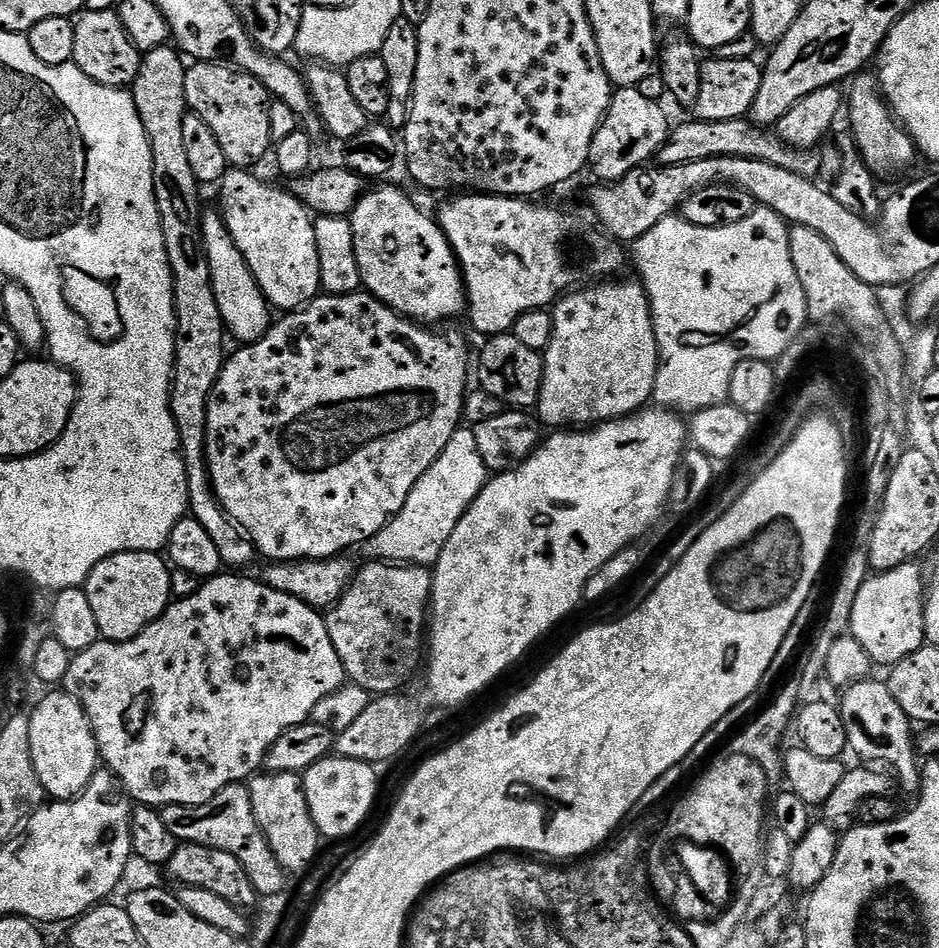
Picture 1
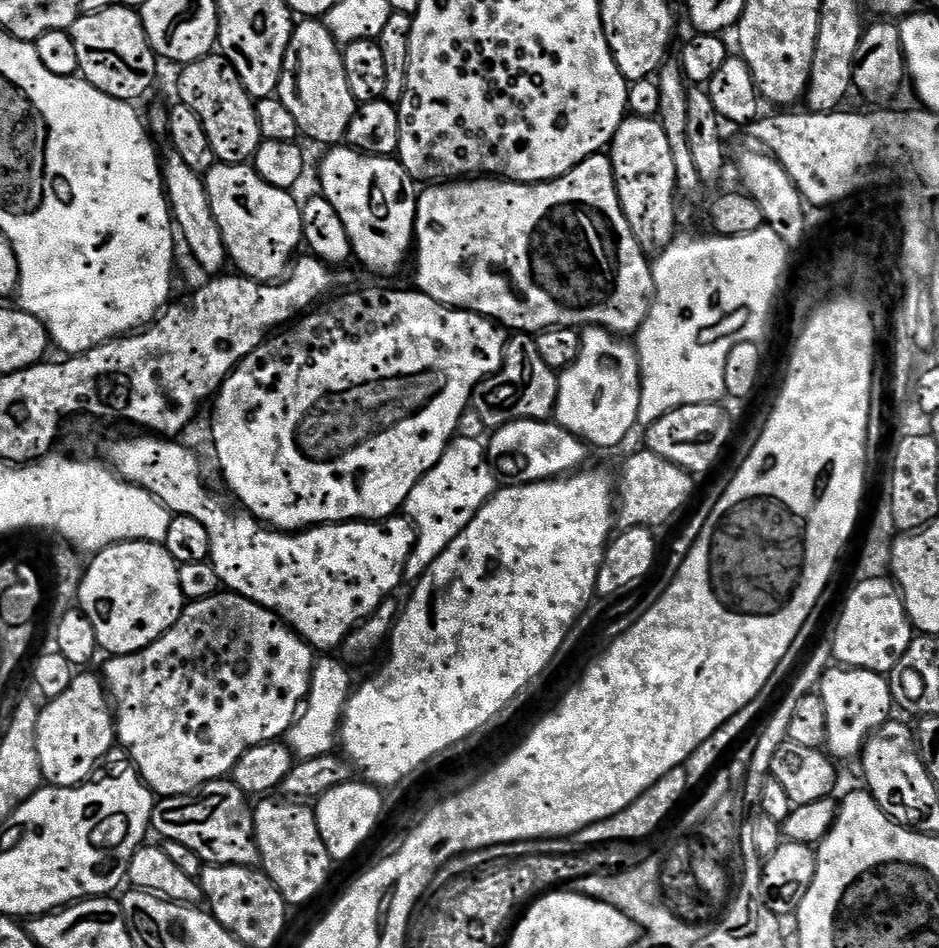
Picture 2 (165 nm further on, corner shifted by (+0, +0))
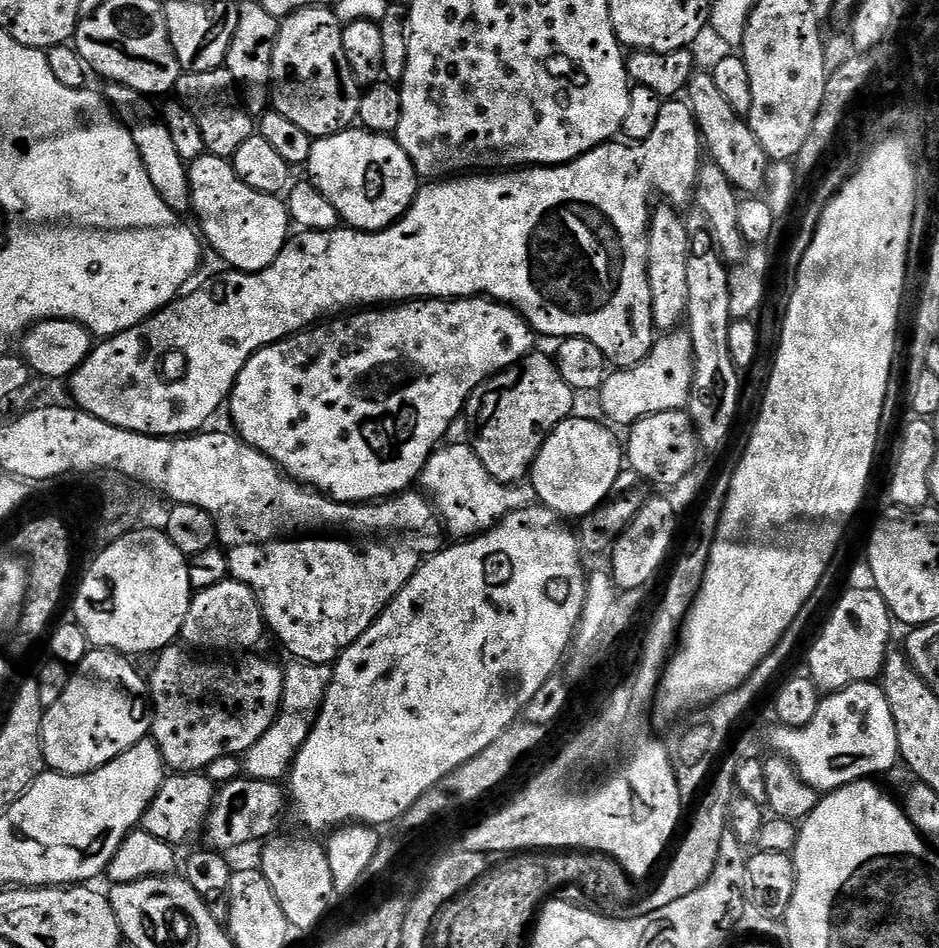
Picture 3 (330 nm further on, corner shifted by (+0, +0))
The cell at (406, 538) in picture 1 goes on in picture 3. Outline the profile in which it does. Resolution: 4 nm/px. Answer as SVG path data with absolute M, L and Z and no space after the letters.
M445 443L437 447L420 473L419 483L436 509L449 537L457 541L479 536L512 512L533 507L536 492L531 486L503 484L482 466L482 458L468 444Z

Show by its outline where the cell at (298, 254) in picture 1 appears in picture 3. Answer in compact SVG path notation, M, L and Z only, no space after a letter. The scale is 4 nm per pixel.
M205 154L191 161L188 164L188 177L192 187L191 211L196 212L197 218L200 219L201 229L199 228L199 231L202 233L207 247L209 244L228 263L229 269L238 272L260 272L262 269L270 267L274 258L278 258L278 254L290 239L287 203L280 196L262 194L258 190L246 186L246 182L242 182L242 178L238 178L231 163L222 156Z

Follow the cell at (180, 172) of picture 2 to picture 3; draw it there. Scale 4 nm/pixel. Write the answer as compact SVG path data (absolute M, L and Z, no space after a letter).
M109 83L106 99L116 114L116 119L123 124L124 129L134 138L134 146L142 158L142 166L146 166L146 174L150 174L150 182L154 182L154 190L177 214L187 213L192 206L192 187L188 177L188 164L179 156L174 141L170 138L170 130L166 130L163 119L158 115L149 97L138 90L130 90L130 86Z

